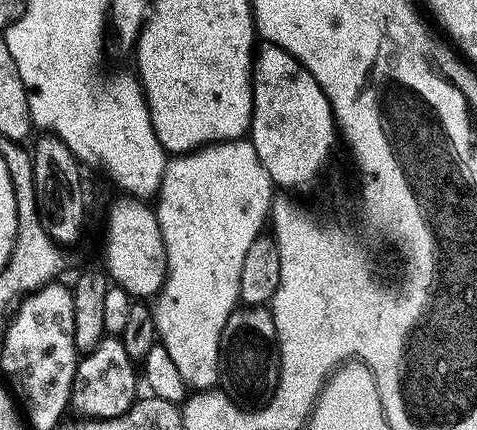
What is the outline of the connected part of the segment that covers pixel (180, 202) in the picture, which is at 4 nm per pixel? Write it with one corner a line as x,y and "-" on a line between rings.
245,138
226,142
225,144
212,144
209,148
201,148
198,152
190,152
186,156
177,156
169,159
166,178
160,187
158,203
155,205
156,217
162,226
162,238
166,242
166,254
168,255
168,280
164,283
164,289
155,297
152,314
156,319
158,340
164,346
171,359
178,366
189,389
196,392
211,392
222,380
222,334
226,330
226,322
235,314
240,304
240,287
242,286
242,268
246,266
246,254
250,254
250,246
258,242
258,238
265,235
272,215
272,202
274,199
274,185
262,158
258,158
258,150
253,146
251,139

